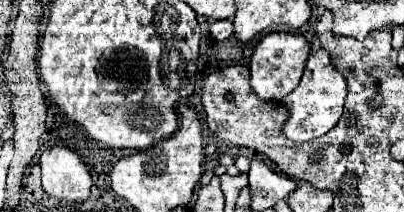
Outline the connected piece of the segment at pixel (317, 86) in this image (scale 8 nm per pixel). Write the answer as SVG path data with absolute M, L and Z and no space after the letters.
M319 50L319 52L311 54L311 58L307 60L305 74L303 74L301 80L303 82L287 98L283 98L283 104L291 112L289 120L283 126L283 132L285 132L285 136L289 140L295 140L295 142L313 140L313 138L319 138L319 136L327 134L339 122L339 118L343 114L345 96L347 96L345 78L333 66L331 56L329 56L327 50Z

